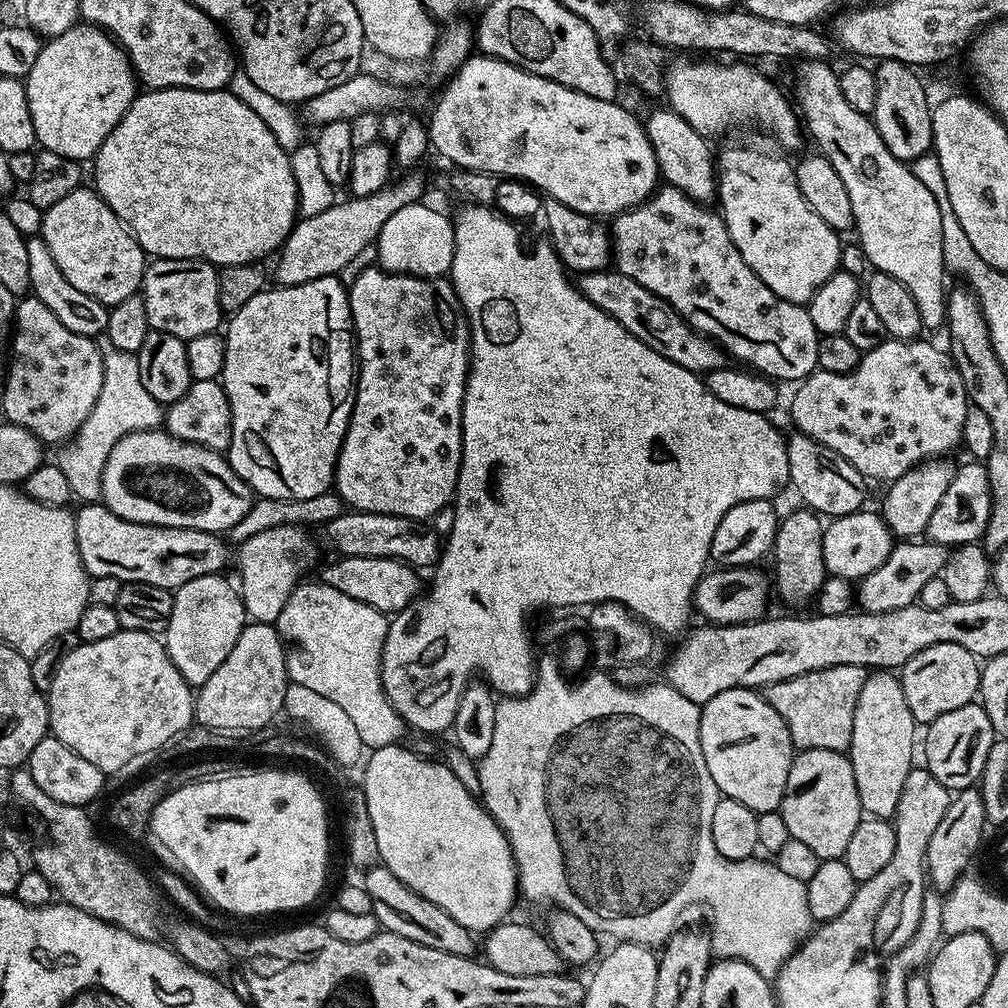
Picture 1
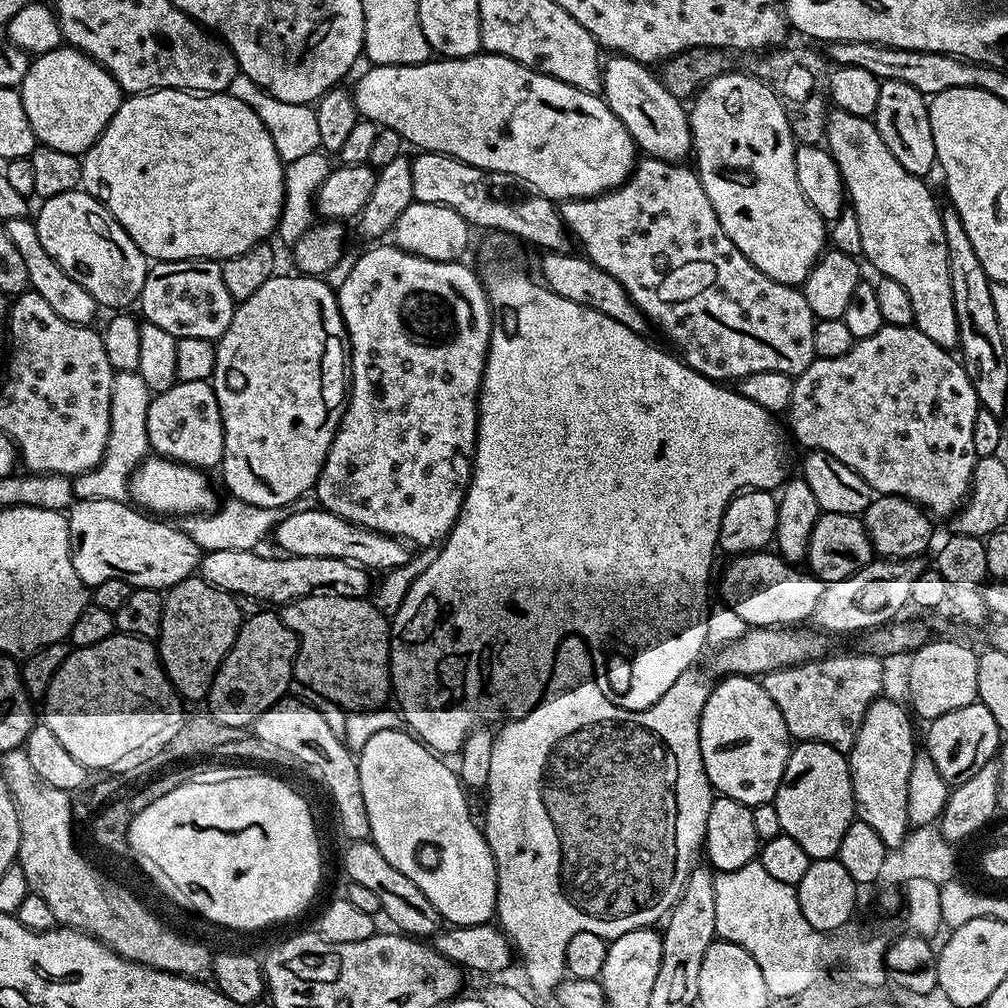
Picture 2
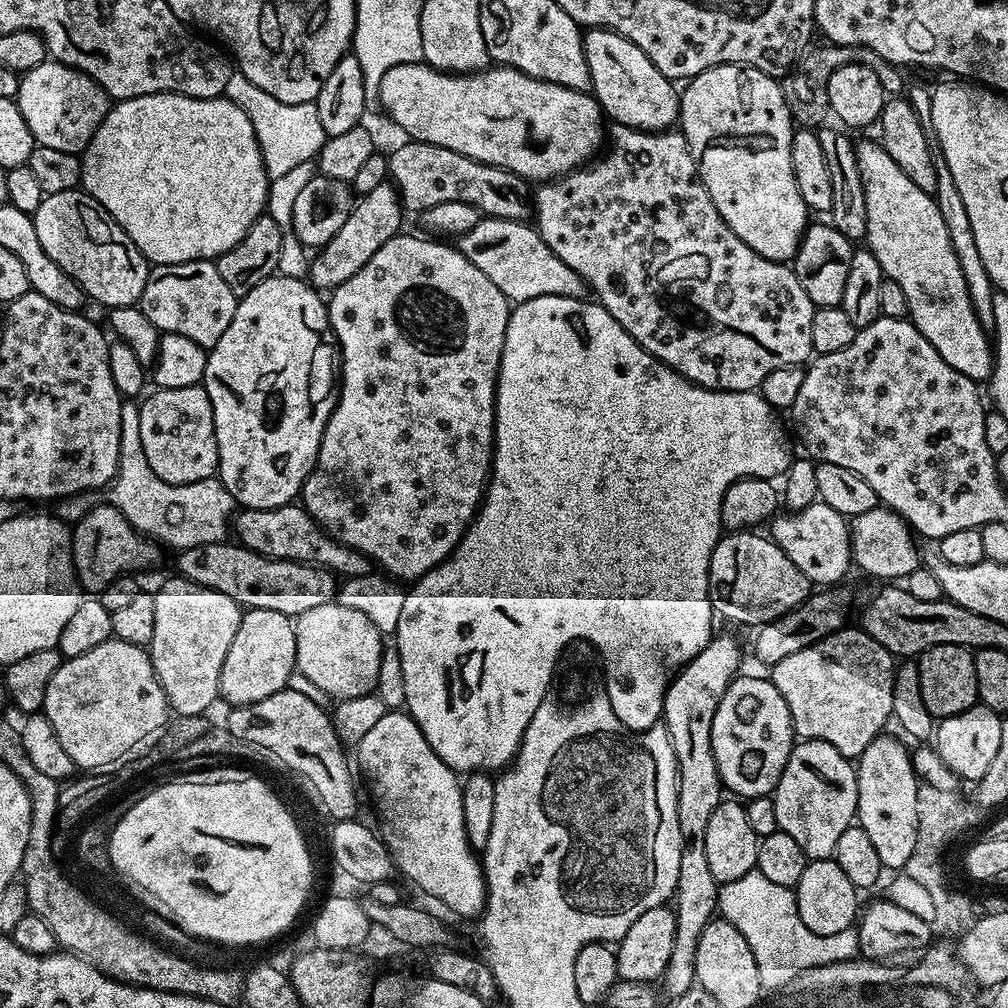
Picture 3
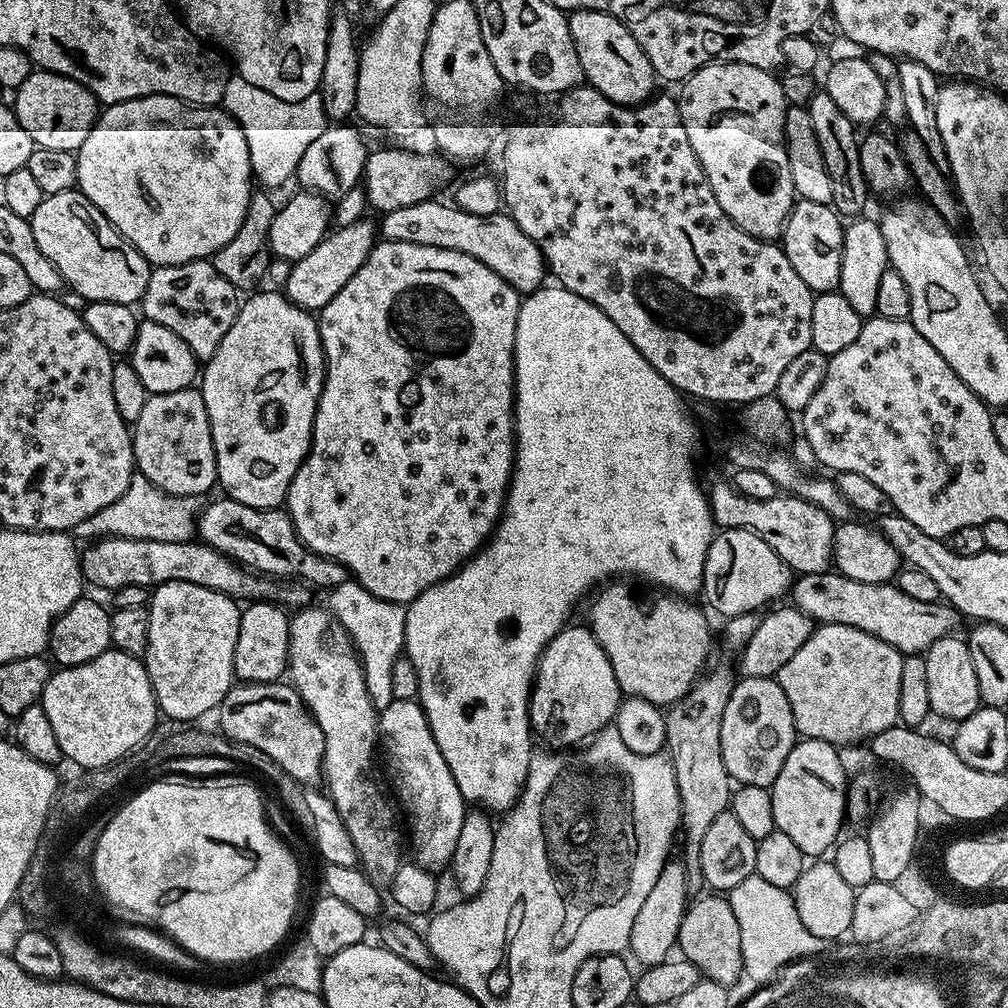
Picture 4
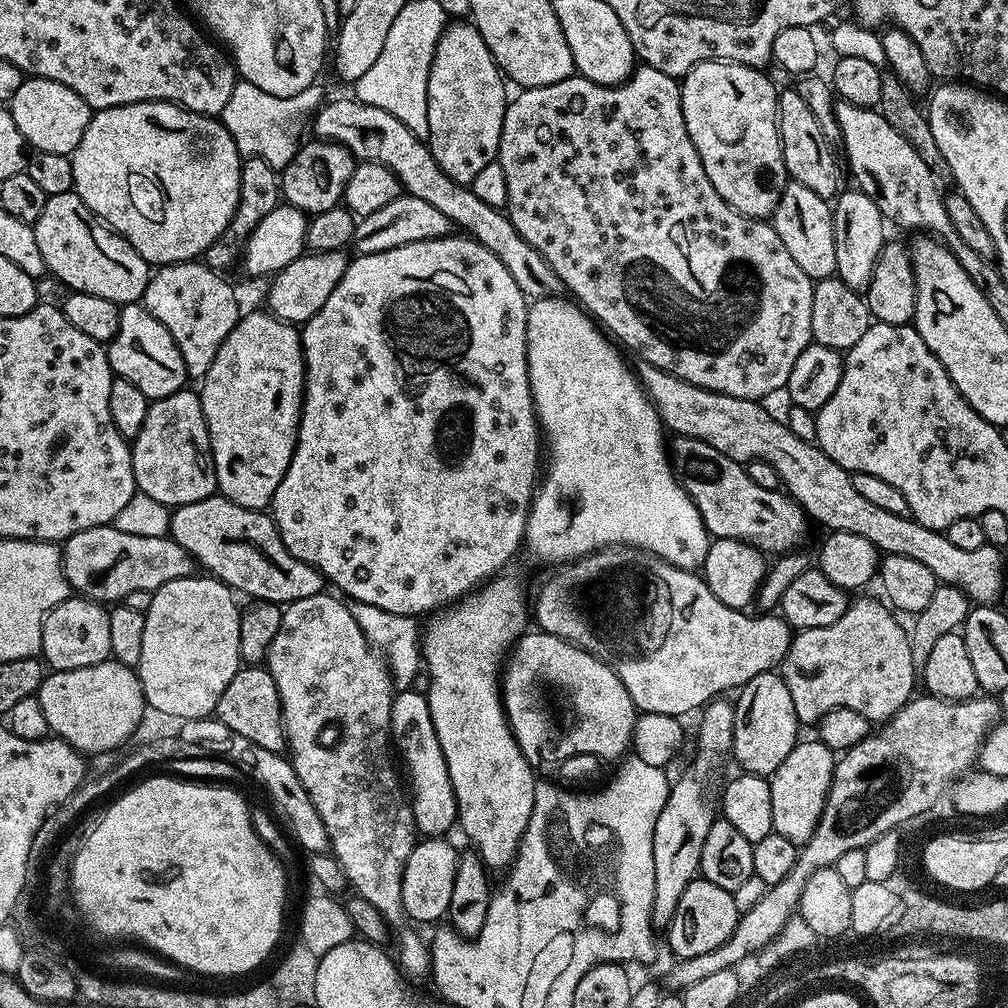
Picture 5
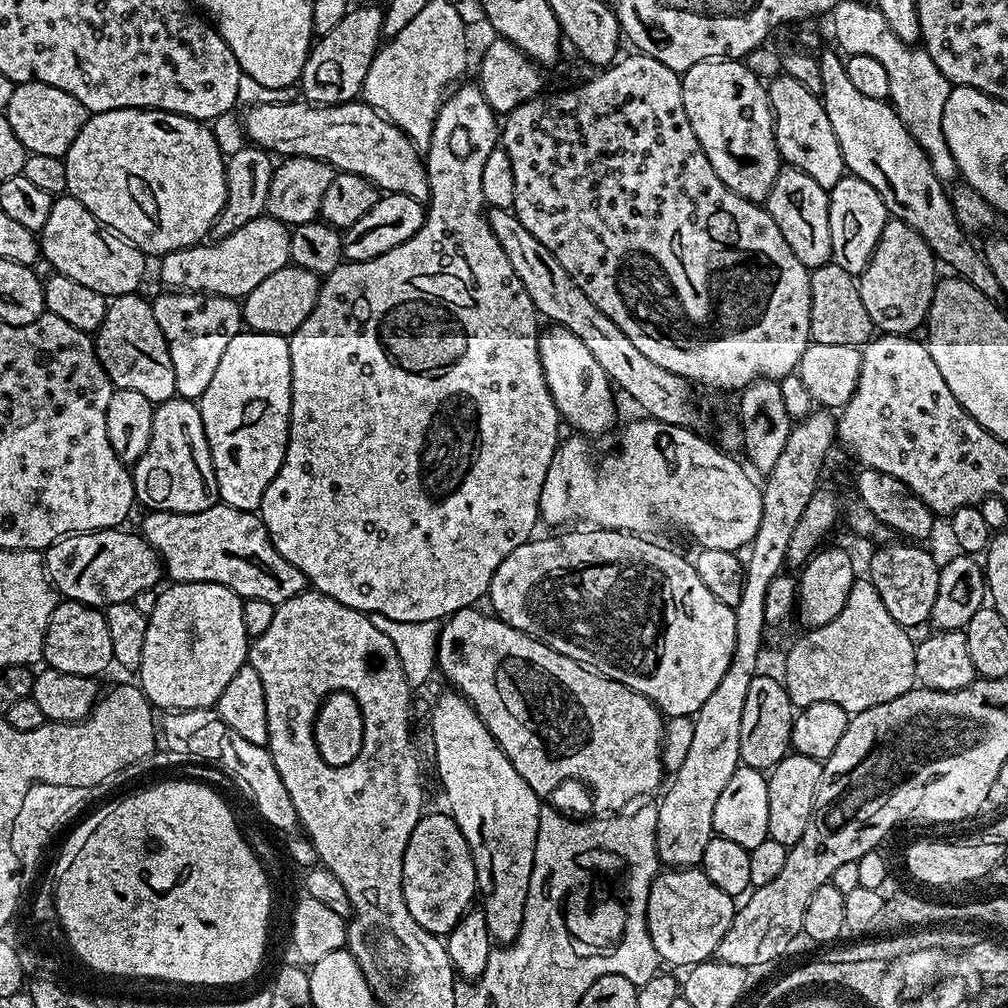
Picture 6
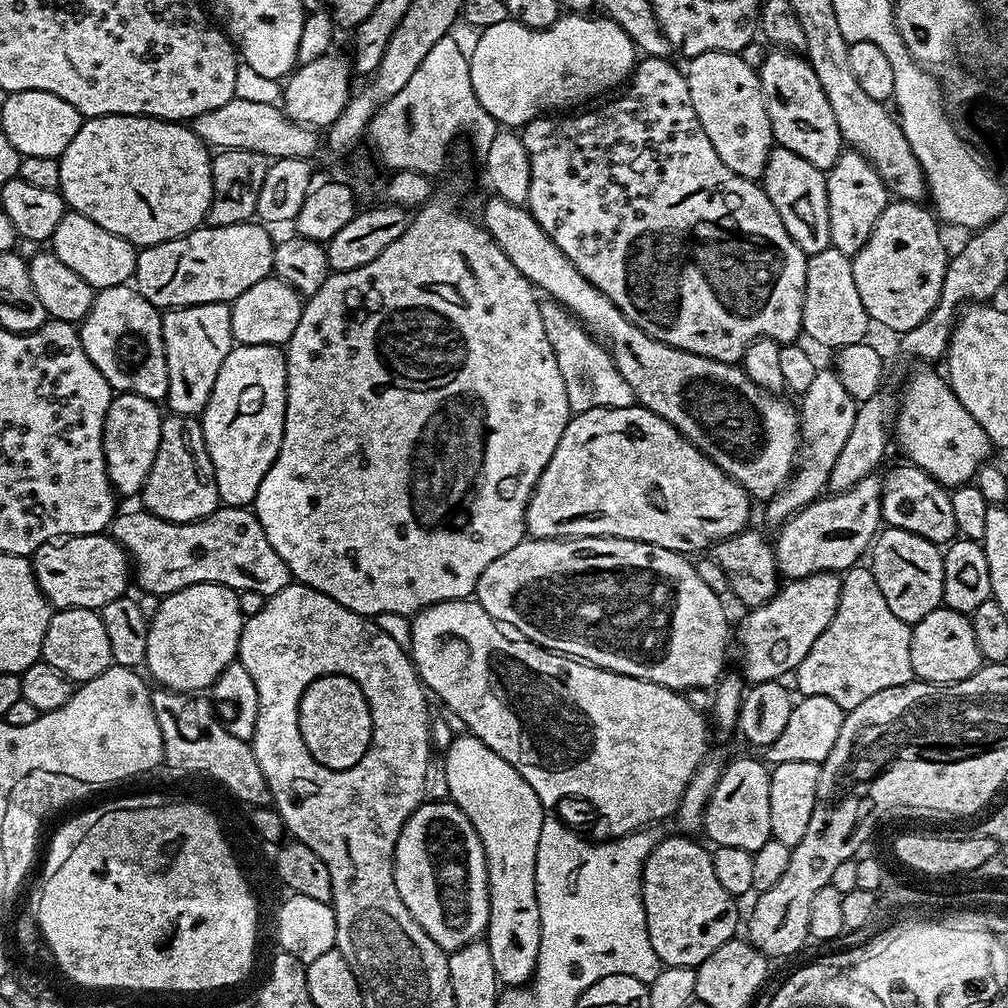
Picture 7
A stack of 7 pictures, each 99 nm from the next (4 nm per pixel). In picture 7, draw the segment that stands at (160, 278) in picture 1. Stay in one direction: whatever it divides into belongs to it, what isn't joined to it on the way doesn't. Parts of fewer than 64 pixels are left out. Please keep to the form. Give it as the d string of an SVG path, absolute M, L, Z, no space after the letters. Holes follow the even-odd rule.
M231 303L199 304L185 308L169 308L160 317L164 353L168 367L168 395L166 404L177 416L199 417L214 390L214 378L226 362L226 354L234 346L230 326Z

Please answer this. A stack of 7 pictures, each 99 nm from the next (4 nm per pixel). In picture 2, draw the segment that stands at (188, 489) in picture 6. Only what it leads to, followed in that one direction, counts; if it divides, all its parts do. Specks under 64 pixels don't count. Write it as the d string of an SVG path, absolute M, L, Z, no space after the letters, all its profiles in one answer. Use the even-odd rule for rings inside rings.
M181 380L170 390L155 393L146 414L148 447L165 460L176 460L192 468L219 469L224 462L224 427L218 410L218 398L211 383Z

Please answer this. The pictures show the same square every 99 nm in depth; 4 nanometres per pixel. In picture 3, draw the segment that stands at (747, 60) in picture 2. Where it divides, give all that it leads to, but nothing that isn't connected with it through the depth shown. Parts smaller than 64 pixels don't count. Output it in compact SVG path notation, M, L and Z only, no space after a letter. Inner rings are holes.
M822 44L822 47L809 49L800 60L802 66L797 65L781 79L783 97L786 98L787 108L791 112L792 121L801 128L817 129L821 127L831 113L829 106L829 80L834 70L844 65L864 65L875 71L882 83L885 95L901 95L906 88L906 81L900 74L901 69L882 58L868 46L854 46L853 44Z

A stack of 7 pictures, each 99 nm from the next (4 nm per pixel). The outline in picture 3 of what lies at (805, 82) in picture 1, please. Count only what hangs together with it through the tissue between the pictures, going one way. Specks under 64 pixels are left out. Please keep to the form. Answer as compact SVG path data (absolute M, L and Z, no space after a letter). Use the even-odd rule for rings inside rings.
M872 140L859 141L855 145L858 174L862 176L862 190L866 194L867 251L878 258L878 266L882 266L885 277L902 286L902 294L906 294L908 303L908 316L926 342L930 342L930 346L934 346L934 350L938 350L938 354L942 354L958 374L966 374L966 378L977 382L987 381L994 367L994 344L974 314L974 306L966 290L966 278L962 278L962 266L958 266L954 246L950 246L950 234L946 234L946 222L942 222L936 197L926 190L918 190L918 186L906 178L902 166L886 154L884 145Z

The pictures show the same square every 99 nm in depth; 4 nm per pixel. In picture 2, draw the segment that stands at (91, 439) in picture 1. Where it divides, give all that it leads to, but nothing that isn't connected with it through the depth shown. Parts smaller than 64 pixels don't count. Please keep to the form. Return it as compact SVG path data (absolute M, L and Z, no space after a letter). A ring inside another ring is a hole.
M117 372L110 390L110 434L106 438L106 450L96 468L75 477L72 480L72 495L76 500L123 500L129 499L128 482L136 470L136 465L149 455L148 435L146 434L146 414L153 393L148 391L146 382L139 372Z

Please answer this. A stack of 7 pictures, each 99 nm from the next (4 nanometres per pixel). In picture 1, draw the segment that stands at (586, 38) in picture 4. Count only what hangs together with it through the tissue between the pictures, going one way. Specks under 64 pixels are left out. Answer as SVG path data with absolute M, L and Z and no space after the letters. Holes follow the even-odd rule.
M661 106L657 112L646 116L646 131L650 140L650 146L654 150L656 165L660 168L660 175L665 185L682 190L690 199L707 205L715 201L718 196L718 177L714 163L714 148L686 118L682 118L671 108ZM712 200L712 201L708 201Z

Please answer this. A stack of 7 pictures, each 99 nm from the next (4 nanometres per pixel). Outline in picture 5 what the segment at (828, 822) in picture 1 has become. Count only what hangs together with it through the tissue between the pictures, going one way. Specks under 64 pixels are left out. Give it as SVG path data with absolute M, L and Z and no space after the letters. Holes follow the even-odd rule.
M818 738L801 739L786 754L786 762L770 777L770 810L772 811L772 831L790 838L802 846L814 834L818 818L824 809L828 791L832 785L832 771L836 768L837 757Z

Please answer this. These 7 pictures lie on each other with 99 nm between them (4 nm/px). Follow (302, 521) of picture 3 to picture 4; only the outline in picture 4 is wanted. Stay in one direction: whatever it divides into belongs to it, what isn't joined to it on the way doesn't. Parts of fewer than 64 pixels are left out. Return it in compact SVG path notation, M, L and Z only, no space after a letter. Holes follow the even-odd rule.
M231 498L205 503L198 517L198 536L214 550L237 560L245 568L284 582L307 584L309 589L331 590L350 579L346 566L312 552L296 537L287 511L280 508L255 508Z

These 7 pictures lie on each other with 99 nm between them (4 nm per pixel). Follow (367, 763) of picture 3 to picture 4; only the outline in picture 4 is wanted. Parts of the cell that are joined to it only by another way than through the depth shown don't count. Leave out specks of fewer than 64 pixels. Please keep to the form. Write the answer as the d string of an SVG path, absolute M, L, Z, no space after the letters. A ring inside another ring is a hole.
M395 698L394 700L390 702L390 706L388 706L385 709L380 710L378 712L378 736L379 736L379 739L382 741L383 751L384 751L384 748L386 751L388 751L388 772L390 775L392 775L393 786L396 787L397 797L395 796L395 799L398 801L398 804L399 804L398 799L400 799L401 805L399 804L399 807L402 809L402 812L403 812L402 807L404 807L404 812L406 815L408 815L408 824L410 827L412 827L412 848L414 851L416 851L416 856L414 856L415 863L419 864L421 868L426 868L429 870L437 870L436 868L447 869L449 865L451 865L452 863L452 855L454 854L454 845L458 843L458 830L462 830L462 822L464 821L464 813L466 811L466 801L465 801L464 795L460 793L460 791L458 790L458 782L454 782L454 774L450 774L450 766L446 766L446 758L442 758L442 750L438 750L438 742L434 742L434 734L430 730L430 726L428 725L428 719L426 718L426 714L424 713L424 707L421 706L419 699L412 698L412 700L401 700L401 698Z

